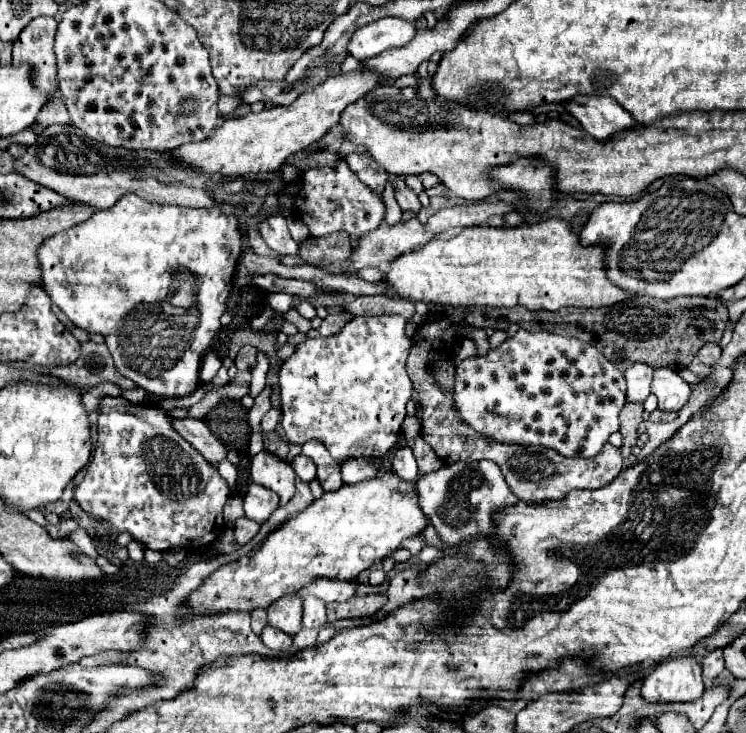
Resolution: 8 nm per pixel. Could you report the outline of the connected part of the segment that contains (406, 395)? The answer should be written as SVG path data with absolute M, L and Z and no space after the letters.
M361 315L335 335L307 339L297 345L297 351L285 359L279 371L279 385L283 391L281 427L289 443L303 445L315 439L327 447L331 457L343 461L353 457L381 459L395 447L405 419L405 405L413 395L413 385L405 369L411 349L405 325L407 319L401 315Z

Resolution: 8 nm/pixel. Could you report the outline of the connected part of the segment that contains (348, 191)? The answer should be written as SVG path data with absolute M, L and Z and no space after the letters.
M337 161L337 165L315 167L303 173L301 189L295 199L295 217L303 221L311 235L325 237L333 231L345 231L353 239L371 233L385 217L385 205L379 195L375 195L359 177L347 167L347 163Z

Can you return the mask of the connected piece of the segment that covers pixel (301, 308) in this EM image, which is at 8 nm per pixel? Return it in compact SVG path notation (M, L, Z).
M293 297L293 307L305 317L305 319L313 319L317 313L315 313L315 307L313 305L309 305L305 299L301 299L301 297Z

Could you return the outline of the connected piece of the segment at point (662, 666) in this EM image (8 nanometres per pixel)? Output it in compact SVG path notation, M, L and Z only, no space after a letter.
M693 655L673 657L659 663L645 679L641 697L649 703L687 703L703 695L701 663Z

